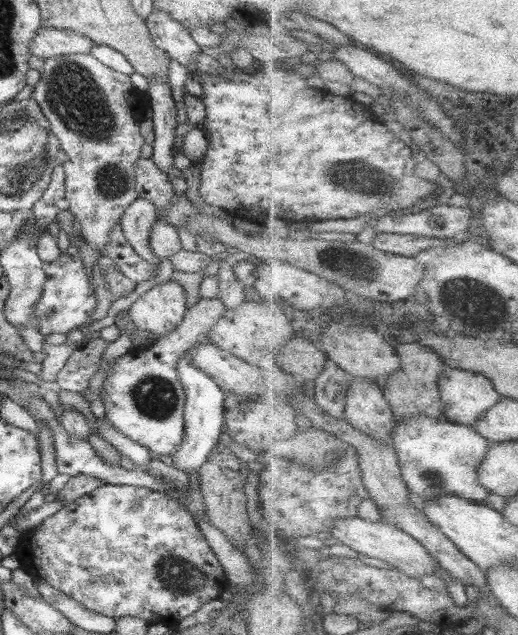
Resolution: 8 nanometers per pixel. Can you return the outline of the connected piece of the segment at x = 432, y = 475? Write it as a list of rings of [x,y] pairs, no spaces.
[[[428,415],[414,417],[410,420],[404,419],[400,421],[400,425],[396,427],[396,446],[400,455],[403,475],[412,493],[420,496],[422,501],[428,502],[430,499],[436,499],[440,495],[456,495],[466,497],[468,500],[484,501],[492,494],[480,483],[480,469],[488,458],[491,440],[482,436],[478,430],[472,425],[455,423],[448,418],[436,419]]]

